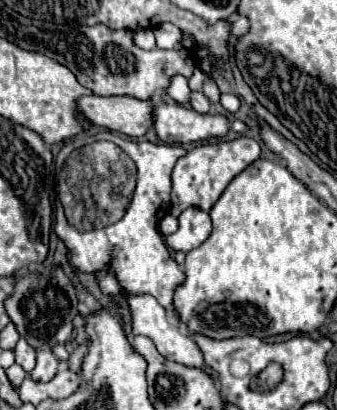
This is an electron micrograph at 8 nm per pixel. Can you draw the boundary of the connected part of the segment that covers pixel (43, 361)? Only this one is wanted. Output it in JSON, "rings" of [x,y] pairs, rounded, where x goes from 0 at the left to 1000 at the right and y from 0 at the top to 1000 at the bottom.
{"rings":[[[125,851],[125,856],[113,856],[113,871],[107,871],[107,895],[83,910],[101,929],[125,929],[125,934],[136,934],[136,929],[148,929],[160,915],[166,915],[166,905],[172,905],[172,876],[166,876],[166,866],[154,861],[154,856],[136,856],[136,851]]]}

